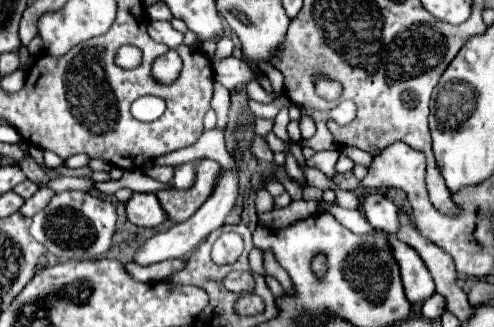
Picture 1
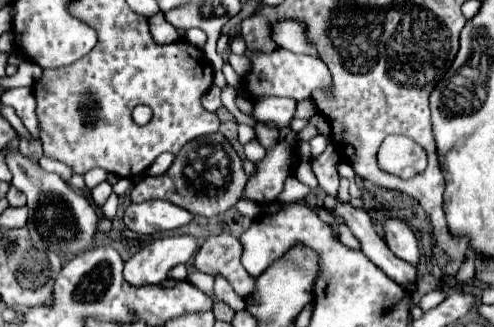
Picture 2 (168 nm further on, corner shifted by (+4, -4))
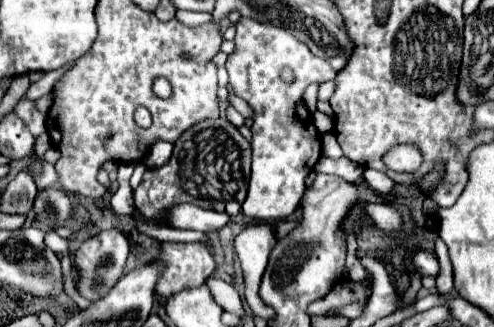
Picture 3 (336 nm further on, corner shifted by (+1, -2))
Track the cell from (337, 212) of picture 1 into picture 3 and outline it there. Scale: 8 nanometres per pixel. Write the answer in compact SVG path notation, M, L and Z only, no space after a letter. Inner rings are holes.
M322 156L316 170L322 174L336 174L348 182L356 182L364 172L362 166L358 166L356 162L350 162L350 158L346 158L346 156L340 156L340 158Z

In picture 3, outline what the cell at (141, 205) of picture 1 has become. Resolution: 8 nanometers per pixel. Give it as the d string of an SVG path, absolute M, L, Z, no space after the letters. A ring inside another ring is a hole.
M182 204L174 206L168 216L168 226L172 228L186 228L186 230L198 230L198 232L218 232L226 224L230 224L230 216L216 210L204 210L194 204Z

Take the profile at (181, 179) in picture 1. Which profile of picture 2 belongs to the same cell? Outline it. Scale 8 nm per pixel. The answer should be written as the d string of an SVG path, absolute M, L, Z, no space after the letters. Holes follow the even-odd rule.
M161 154L161 156L159 156L159 158L149 166L147 174L149 174L149 176L163 176L163 172L169 168L171 160L175 160L173 154Z

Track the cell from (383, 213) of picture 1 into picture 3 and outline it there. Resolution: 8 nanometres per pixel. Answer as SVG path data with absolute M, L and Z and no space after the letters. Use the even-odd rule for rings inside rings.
M416 252L412 256L412 264L418 272L426 274L426 276L438 276L440 274L440 264L438 264L438 258L432 254L432 252Z

